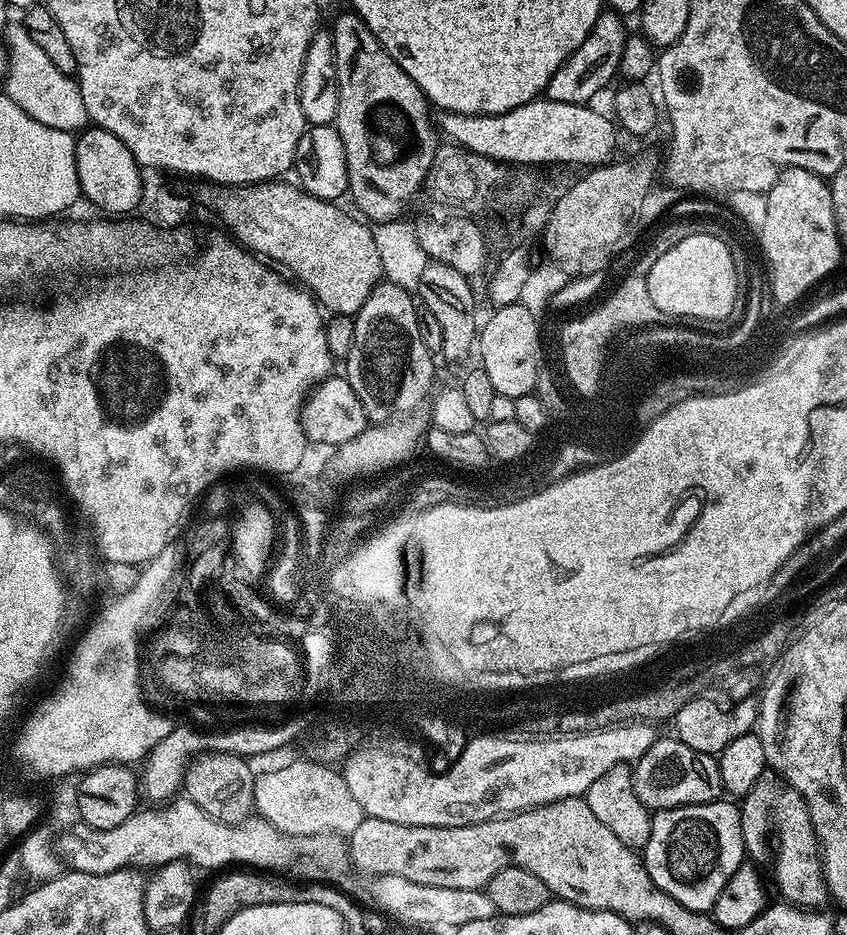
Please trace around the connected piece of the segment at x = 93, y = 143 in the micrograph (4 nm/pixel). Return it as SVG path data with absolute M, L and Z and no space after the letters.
M88 126L76 136L76 169L82 196L96 204L104 214L132 214L142 195L141 167L134 154L105 128Z

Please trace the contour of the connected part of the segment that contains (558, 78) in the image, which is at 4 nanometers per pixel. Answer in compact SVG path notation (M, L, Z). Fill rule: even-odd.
M613 10L601 11L594 22L586 42L574 50L574 54L564 61L563 66L550 78L546 89L547 99L567 104L588 104L613 79L617 79L622 62L622 46L628 40L629 29L624 29L625 17Z

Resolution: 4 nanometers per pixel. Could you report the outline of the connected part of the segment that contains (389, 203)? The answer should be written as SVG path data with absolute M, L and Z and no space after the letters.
M345 10L330 25L336 51L336 85L338 86L338 110L334 126L342 138L346 152L348 171L347 195L356 203L355 211L372 222L395 220L416 191L425 187L425 180L438 147L434 120L428 117L430 101L416 85L414 78L390 58L390 54L378 42L376 35L366 26L357 12Z

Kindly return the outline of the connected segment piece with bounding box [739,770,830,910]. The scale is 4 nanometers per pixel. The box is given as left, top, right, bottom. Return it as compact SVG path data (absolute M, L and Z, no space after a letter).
M766 770L742 797L739 809L744 851L757 865L772 864L776 888L784 895L781 897L800 908L823 909L830 897L824 885L814 826L802 794L775 772Z

